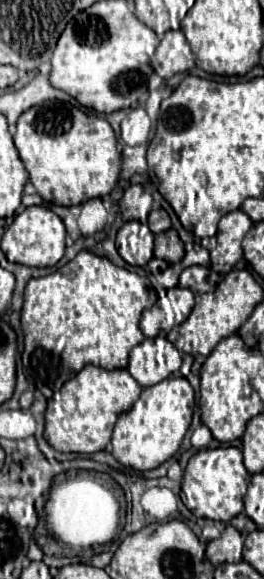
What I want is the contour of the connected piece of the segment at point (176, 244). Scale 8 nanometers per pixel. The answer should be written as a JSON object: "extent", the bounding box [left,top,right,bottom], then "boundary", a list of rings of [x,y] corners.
{"extent":[154,230,186,263],"boundary":[[[167,230],[155,235],[154,256],[169,263],[177,263],[184,257],[186,251],[176,230]]]}

